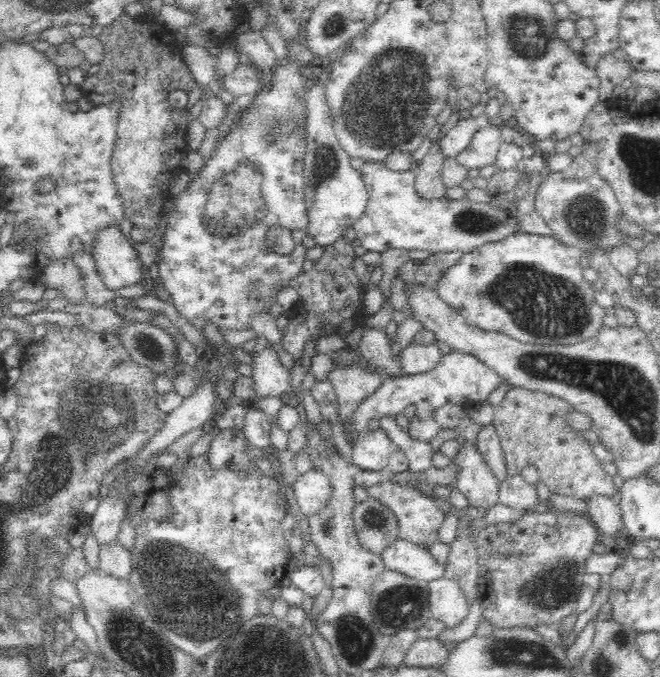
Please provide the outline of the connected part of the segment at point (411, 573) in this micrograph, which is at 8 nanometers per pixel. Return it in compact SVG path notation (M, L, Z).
M398 538L388 544L380 557L386 569L416 580L430 582L445 574L445 565L437 563L427 549L404 539Z

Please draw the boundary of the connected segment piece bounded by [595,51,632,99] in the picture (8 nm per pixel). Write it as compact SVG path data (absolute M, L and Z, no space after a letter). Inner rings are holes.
M612 51L601 54L596 75L600 78L599 98L605 99L613 94L613 88L629 78L632 67L623 59L616 58Z

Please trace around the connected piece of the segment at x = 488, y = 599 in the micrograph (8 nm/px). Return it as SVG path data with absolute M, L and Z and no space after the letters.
M529 511L522 513L512 522L499 522L484 528L476 542L479 566L479 597L483 617L488 624L498 628L534 628L534 626L558 626L562 618L575 614L578 598L582 594L587 560L597 544L599 530L587 514L569 511L546 512Z

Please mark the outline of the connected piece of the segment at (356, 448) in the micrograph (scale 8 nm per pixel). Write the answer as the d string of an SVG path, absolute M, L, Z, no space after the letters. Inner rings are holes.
M382 428L368 430L351 447L352 464L356 469L369 471L386 470L390 455L395 449L392 439Z

